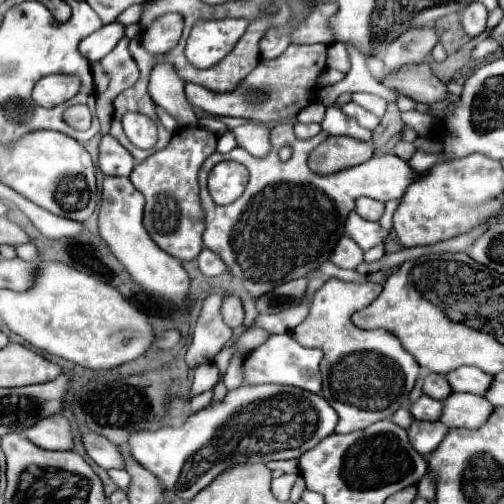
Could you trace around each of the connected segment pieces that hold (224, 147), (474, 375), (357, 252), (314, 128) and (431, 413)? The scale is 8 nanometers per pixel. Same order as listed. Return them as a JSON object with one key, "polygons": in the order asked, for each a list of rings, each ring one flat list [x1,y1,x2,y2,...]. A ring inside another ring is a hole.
{"polygons":[[[227,132,218,138,216,151,221,154,229,153,237,147,236,140,231,132]],[[461,366,445,376,453,388,453,392,471,392,483,396,489,390,489,384,493,382,493,376,481,372,473,366]],[[343,236,335,248,335,252,331,254,331,262,337,264,339,268,357,268,363,262,363,250,349,238]],[[297,122,295,124,295,136,297,138,305,138,305,140,309,140,311,136,315,136,315,134,319,134,321,132,321,126,319,124,301,124,301,122]],[[421,396,415,404,411,404,411,414,415,420,439,420,441,418,441,400,431,396]]]}

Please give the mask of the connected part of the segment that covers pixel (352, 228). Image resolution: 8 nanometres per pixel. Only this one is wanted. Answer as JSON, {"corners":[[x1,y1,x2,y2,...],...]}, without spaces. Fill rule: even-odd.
{"corners":[[351,212,349,218,347,218,347,224,345,224,345,232,363,248,363,250,369,250,369,248,375,248,379,244,385,242,387,238,387,230,381,228,379,222,369,222,369,220,363,220,361,216,357,216,357,212]]}

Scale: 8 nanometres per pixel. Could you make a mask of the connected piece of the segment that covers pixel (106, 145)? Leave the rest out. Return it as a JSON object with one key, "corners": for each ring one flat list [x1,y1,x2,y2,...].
{"corners":[[103,136,99,144,99,168,105,176,129,176,135,166,133,156,113,136]]}

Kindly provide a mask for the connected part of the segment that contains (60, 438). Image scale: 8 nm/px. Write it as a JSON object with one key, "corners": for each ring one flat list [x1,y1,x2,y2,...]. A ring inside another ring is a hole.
{"corners":[[51,416,39,420,23,432,33,444,45,450,73,450,73,428,65,416]]}

